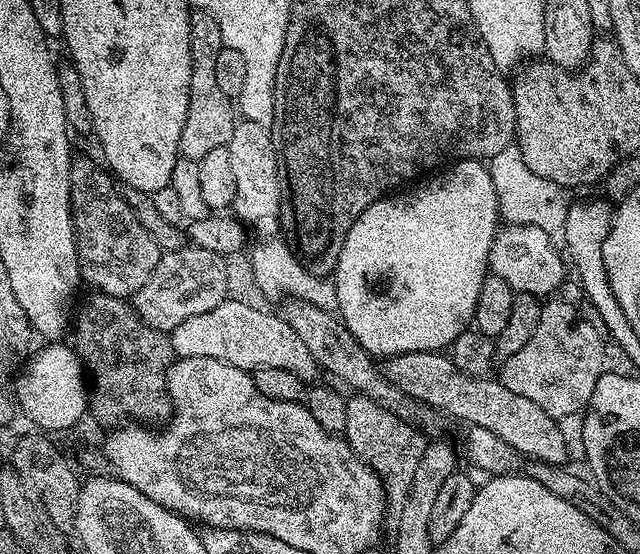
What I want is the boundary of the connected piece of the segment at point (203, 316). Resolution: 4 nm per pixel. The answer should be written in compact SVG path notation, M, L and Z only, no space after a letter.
M229 299L208 313L198 313L182 321L182 325L176 326L168 336L173 356L182 359L214 357L249 373L258 369L286 369L305 381L312 381L318 374L318 366L310 350L306 349L306 344L283 316L272 311L257 312Z

